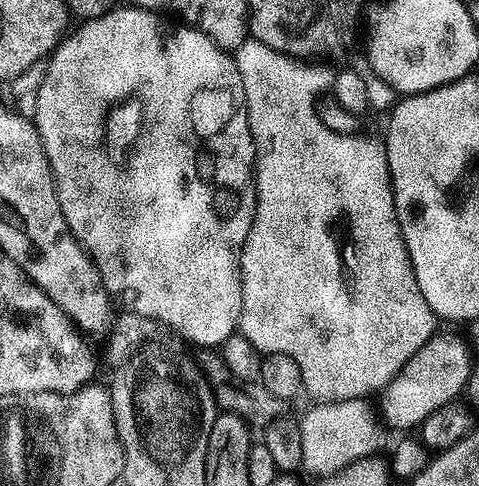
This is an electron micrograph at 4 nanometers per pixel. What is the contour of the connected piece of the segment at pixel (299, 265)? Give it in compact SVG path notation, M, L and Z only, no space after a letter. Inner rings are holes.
M252 36L237 46L235 57L239 76L243 80L247 120L253 143L257 146L257 212L251 232L241 250L243 308L239 332L247 336L247 340L251 340L251 344L255 344L262 355L283 352L283 356L291 356L291 360L299 364L304 393L309 393L318 403L368 399L371 394L384 391L392 378L407 364L407 360L411 360L411 356L415 356L415 352L419 352L419 348L423 348L423 344L427 344L427 340L433 337L439 325L431 304L427 304L427 300L423 300L423 292L419 292L419 280L415 280L415 272L411 268L407 244L401 235L393 203L393 178L389 174L387 156L378 141L375 143L369 138L354 134L340 134L323 124L319 113L317 86L309 82L309 70L305 67L308 65L304 61L280 54L278 50L273 50Z

